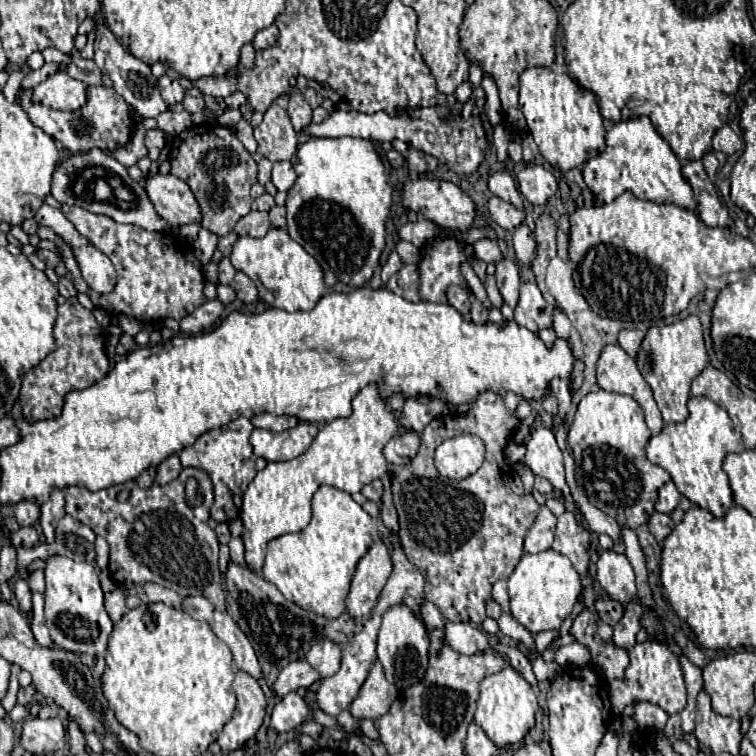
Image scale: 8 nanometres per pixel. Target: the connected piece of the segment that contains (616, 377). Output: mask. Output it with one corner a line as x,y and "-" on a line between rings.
619,344
605,346
605,350
601,352
601,358
597,362
597,382
607,392
633,396
643,408
647,426
653,436
661,432
663,418
653,400
651,386
641,376
635,360

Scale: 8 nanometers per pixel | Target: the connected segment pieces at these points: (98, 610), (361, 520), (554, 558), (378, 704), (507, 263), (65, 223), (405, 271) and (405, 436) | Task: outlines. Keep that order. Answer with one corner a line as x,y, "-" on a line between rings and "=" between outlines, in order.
51,556
45,562
45,618
53,642
69,652
103,656
107,652
107,638
113,630
113,622
103,606
103,590
95,568
65,556
=
319,486
313,494
313,518
301,532
273,538
267,548
263,576
279,588
279,592
301,606
325,618
339,618
345,612
345,598
355,574
359,558
379,540
377,524
351,498
351,494
335,486
=
545,550
539,554
523,554
521,562
509,576
511,616
523,624
529,632
537,634
543,630
559,630
561,622
571,614
581,594
581,580
567,556
=
375,662
365,684
361,686
357,698
351,702
349,712
355,718
377,720
379,716
383,716
389,710
389,706
393,704
397,694
399,694
397,688
393,684
389,684
387,678
383,676
383,666
379,662
=
501,258
495,264
497,272
495,272
495,280
497,280
497,288
503,296
503,300
515,308
515,300
519,300
519,268
511,258
=
41,204
39,210
35,212
35,222
37,222
39,226
51,228
51,230
53,230
57,236
61,236
69,246
73,246
73,248
79,246
81,236
79,236
79,232
75,230
75,226
63,216
61,210
51,208
51,206
47,206
47,204
=
405,264
389,282
387,288
391,288
395,294
417,302
419,292
417,292
417,266
415,264
=
403,432
401,436
393,436
387,446
383,448
383,456
393,466
403,466
411,460
419,450
419,434

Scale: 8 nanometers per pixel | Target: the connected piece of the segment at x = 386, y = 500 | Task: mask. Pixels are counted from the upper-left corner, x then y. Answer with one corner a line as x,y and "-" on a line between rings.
383,478
383,496
381,496
381,520
383,520
383,524
385,524
389,530
395,530
395,532
397,532
399,524
397,524
397,512
395,512
393,498
391,498
391,480
389,480
389,478

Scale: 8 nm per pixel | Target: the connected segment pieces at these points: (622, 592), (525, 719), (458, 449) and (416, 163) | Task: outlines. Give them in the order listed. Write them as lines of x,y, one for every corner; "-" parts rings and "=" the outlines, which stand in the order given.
605,550
597,560
597,580
601,588
621,604
629,604
637,598
635,574
625,554
=
507,666
501,672
481,680
481,696
477,700
475,724
479,724
499,748
513,746
519,744
525,738
525,734
535,726
537,710
539,702
533,688
527,684
527,680
523,680
523,676
519,676
519,672
=
473,434
445,440
435,452
435,466
441,476
463,480
479,470
485,458
485,444
=
411,146
409,148
409,160
407,160
407,164
409,164
409,170
413,174
427,174
427,172
433,172
437,168
439,160
435,156
425,154
425,152
421,152
421,150
417,150
417,148

